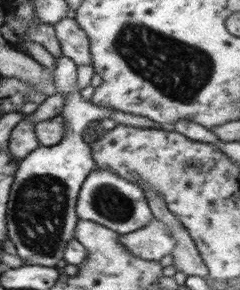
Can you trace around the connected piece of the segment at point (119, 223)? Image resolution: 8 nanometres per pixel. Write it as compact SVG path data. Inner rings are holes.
M104 167L93 169L83 181L76 202L76 215L79 219L109 227L121 235L138 231L145 228L149 222L154 222L144 190L113 171L105 170Z

